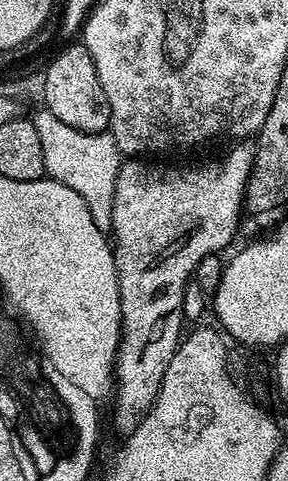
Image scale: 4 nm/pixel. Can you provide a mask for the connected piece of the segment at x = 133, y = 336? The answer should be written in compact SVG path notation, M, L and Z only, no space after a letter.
M240 142L232 146L228 156L221 160L196 164L193 168L167 168L164 164L144 163L148 162L136 158L125 159L114 182L114 214L110 236L116 254L122 322L114 369L116 405L112 408L112 424L121 434L133 432L156 401L166 366L170 366L170 358L174 358L182 339L180 324L185 323L182 298L198 262L207 256L223 253L223 248L236 236L240 212L244 208L244 191L252 173L254 148L251 143Z

